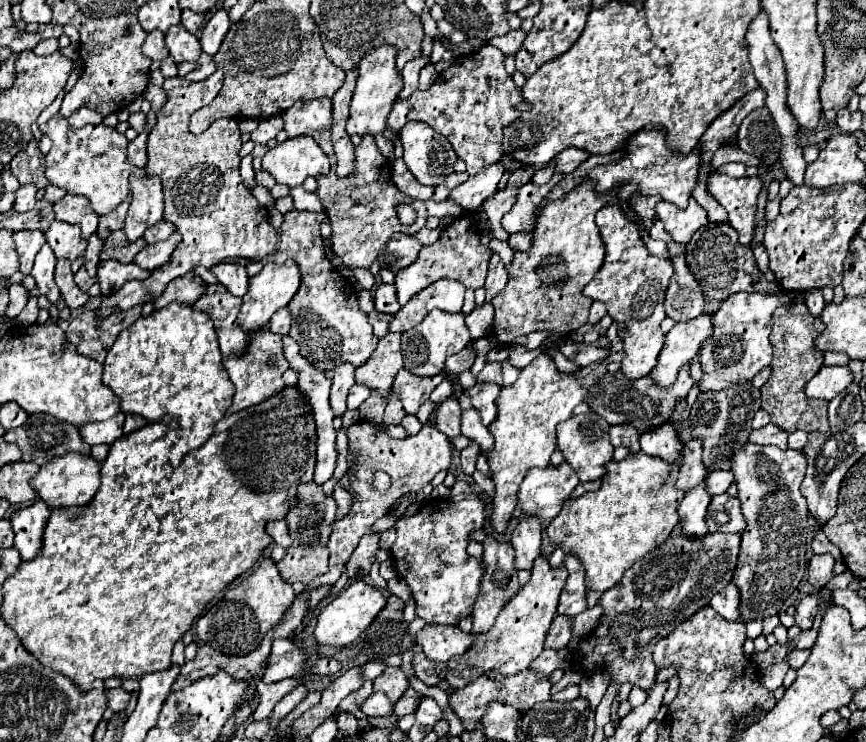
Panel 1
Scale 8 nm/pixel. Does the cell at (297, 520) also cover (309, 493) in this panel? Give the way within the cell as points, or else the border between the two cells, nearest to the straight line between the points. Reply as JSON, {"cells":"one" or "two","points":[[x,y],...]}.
{"cells":"one","points":[[301,510]]}

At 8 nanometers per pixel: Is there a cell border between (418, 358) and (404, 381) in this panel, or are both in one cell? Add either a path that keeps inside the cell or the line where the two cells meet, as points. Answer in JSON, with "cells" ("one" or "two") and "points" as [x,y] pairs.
{"cells":"two","points":[[403,368],[407,369],[408,371],[410,371],[410,373],[413,373],[415,376],[420,377],[433,377],[434,375],[443,373]]}

